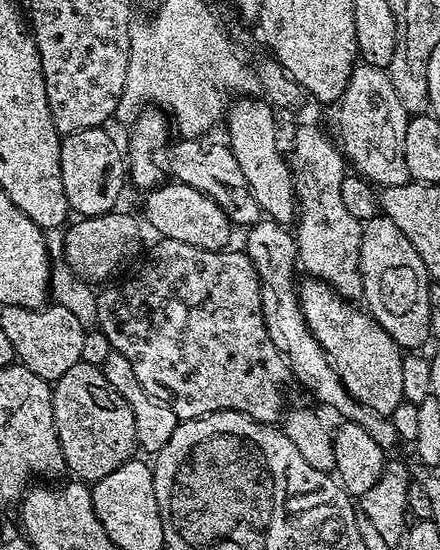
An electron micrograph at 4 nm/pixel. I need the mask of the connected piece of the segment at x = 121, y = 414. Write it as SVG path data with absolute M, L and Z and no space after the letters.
M80 361L76 368L68 368L68 372L53 383L52 389L52 412L60 448L64 452L67 471L75 479L87 484L99 482L108 476L108 472L116 472L116 468L135 457L138 441L132 408L128 408L128 400L104 380L102 367Z

